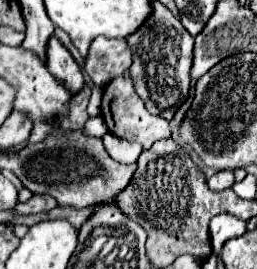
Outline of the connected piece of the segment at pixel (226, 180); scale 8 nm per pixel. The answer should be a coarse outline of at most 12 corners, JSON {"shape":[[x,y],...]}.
{"shape":[[215,172],[209,188],[227,190],[235,182],[233,172]]}

